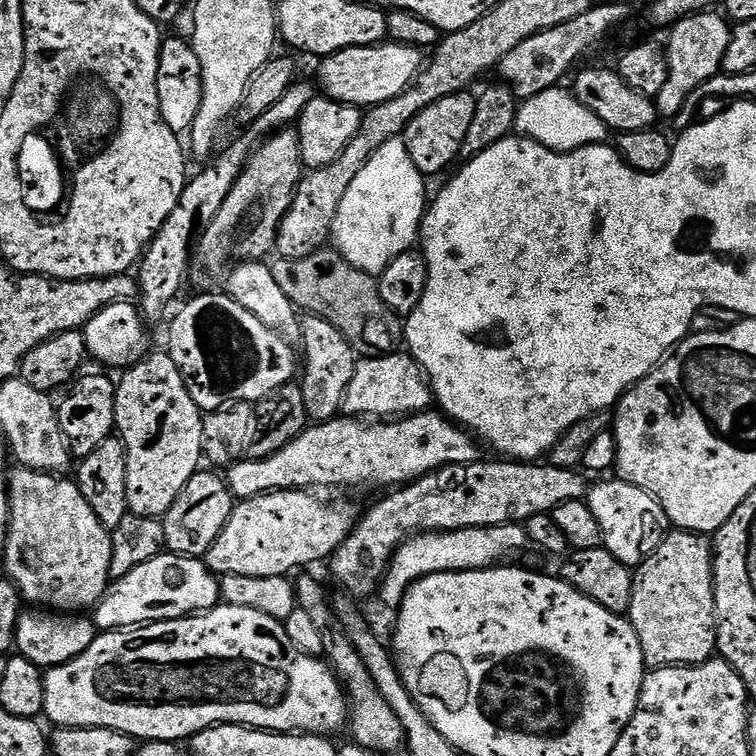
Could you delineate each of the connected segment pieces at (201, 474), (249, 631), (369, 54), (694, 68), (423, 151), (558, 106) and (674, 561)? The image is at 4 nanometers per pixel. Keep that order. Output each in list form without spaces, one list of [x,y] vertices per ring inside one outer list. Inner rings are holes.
[[[198,470],[192,475],[190,482],[186,482],[182,494],[178,494],[174,506],[170,506],[170,510],[162,518],[166,530],[166,548],[169,553],[178,556],[203,557],[218,538],[218,534],[222,534],[230,518],[234,497],[228,488],[227,479],[215,471],[212,471],[213,473],[204,471]]]
[[[223,602],[203,614],[183,616],[180,620],[159,620],[157,624],[137,626],[131,630],[104,630],[96,640],[78,658],[44,672],[44,711],[52,726],[56,728],[109,728],[125,732],[140,742],[167,740],[169,742],[187,741],[197,732],[214,728],[218,724],[242,724],[245,728],[267,730],[277,734],[311,734],[313,736],[331,737],[340,727],[348,724],[349,701],[346,699],[344,685],[341,684],[331,664],[320,656],[310,656],[302,649],[296,648],[286,634],[283,623],[262,610],[250,610],[246,606],[234,606]]]
[[[391,42],[374,44],[370,48],[347,48],[335,52],[321,63],[324,65],[320,68],[318,84],[328,99],[340,104],[355,104],[357,108],[367,110],[373,104],[390,102],[390,98],[396,98],[413,84],[422,71],[420,56],[421,49]]]
[[[719,11],[696,12],[679,20],[670,29],[672,37],[666,40],[668,53],[668,81],[655,96],[656,111],[661,117],[674,118],[691,92],[699,92],[707,80],[712,79],[724,67],[724,55],[730,46],[732,28]]]
[[[471,91],[455,92],[446,98],[438,98],[434,106],[426,106],[426,110],[418,114],[418,118],[408,123],[402,139],[414,166],[418,166],[418,170],[423,172],[425,177],[432,178],[435,172],[450,167],[458,160],[462,142],[466,142],[466,133],[474,119],[475,109],[476,96]]]
[[[567,87],[548,88],[542,94],[523,101],[516,110],[515,131],[525,140],[533,140],[555,152],[573,152],[582,146],[602,144],[609,139],[610,129],[594,114],[586,110],[582,102]]]
[[[672,530],[635,569],[632,597],[626,613],[642,642],[644,663],[649,669],[704,664],[716,652],[716,603],[712,585],[712,544],[709,537],[692,530]]]

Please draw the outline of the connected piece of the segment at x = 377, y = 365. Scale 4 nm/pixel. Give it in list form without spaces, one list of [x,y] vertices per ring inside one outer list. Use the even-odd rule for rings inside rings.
[[[393,350],[357,359],[354,378],[350,378],[350,386],[344,395],[342,412],[357,418],[399,418],[414,412],[427,412],[433,404],[432,386],[416,359],[407,351]]]

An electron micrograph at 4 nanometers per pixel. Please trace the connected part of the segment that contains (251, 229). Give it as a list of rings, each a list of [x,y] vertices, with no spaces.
[[[281,130],[268,137],[250,157],[230,194],[226,194],[222,210],[201,231],[194,248],[195,267],[197,264],[208,272],[216,272],[249,260],[263,261],[264,255],[276,247],[280,223],[292,205],[301,175],[299,135],[292,130]]]

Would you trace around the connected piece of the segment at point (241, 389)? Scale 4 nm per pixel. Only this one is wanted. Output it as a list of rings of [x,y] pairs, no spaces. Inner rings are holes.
[[[227,294],[221,296],[196,296],[176,317],[168,328],[168,355],[174,358],[186,386],[190,390],[190,398],[205,413],[216,412],[226,404],[237,400],[255,402],[266,398],[283,384],[289,383],[298,372],[298,356],[293,345],[287,344],[277,332],[262,326],[246,306]]]

